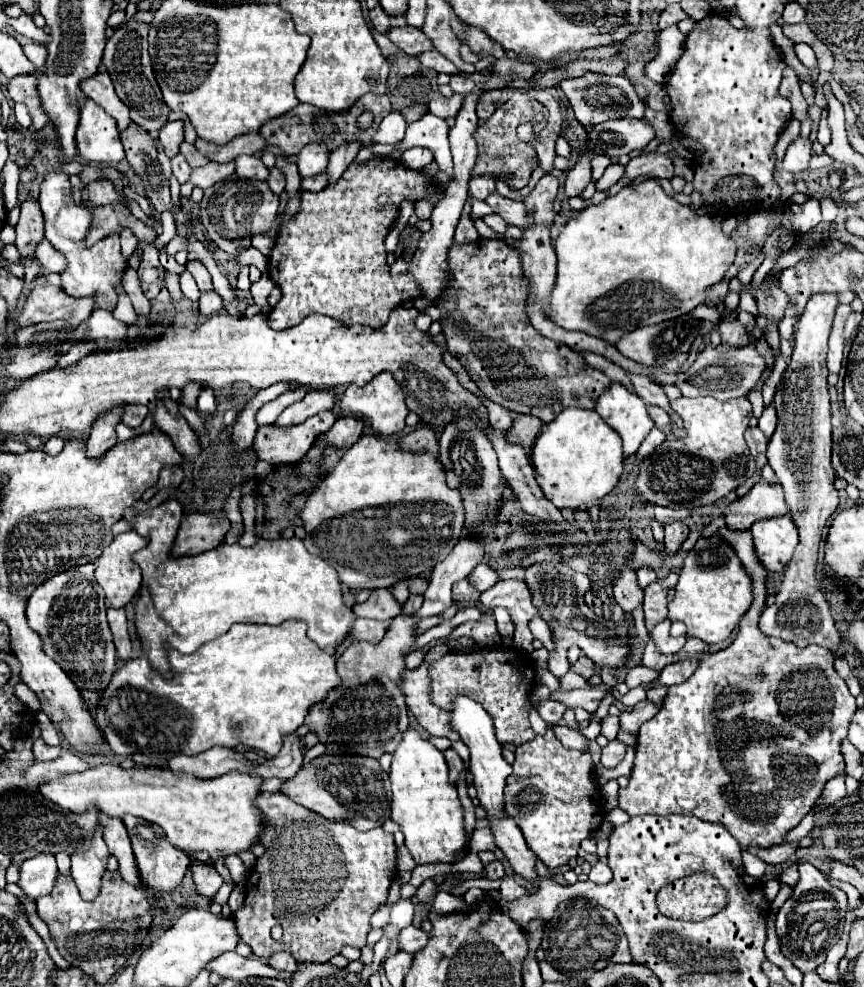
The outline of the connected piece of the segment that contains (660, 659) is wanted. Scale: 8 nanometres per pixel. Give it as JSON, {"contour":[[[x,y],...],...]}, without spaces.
{"contour":[[[649,643],[645,653],[643,653],[643,667],[649,667],[649,669],[655,669],[655,671],[661,671],[665,667],[665,655],[659,655],[655,651],[655,645]]]}

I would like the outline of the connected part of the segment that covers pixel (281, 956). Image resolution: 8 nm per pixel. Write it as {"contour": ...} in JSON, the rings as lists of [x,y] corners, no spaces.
{"contour":[[[275,953],[269,957],[269,965],[275,969],[283,969],[283,971],[295,971],[297,969],[297,961],[293,959],[291,953]]]}

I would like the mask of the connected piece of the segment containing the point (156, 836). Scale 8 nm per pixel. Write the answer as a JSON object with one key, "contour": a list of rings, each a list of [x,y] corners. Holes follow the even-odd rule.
{"contour":[[[131,814],[124,815],[122,820],[129,833],[129,839],[133,843],[133,853],[135,853],[135,859],[137,859],[139,873],[143,875],[143,881],[155,891],[155,895],[161,895],[163,891],[169,891],[169,889],[177,887],[181,883],[183,875],[185,875],[185,869],[191,863],[191,859],[187,859],[187,853],[171,847],[165,841],[165,833],[157,825],[151,825],[151,823],[147,823],[147,821]],[[136,825],[137,829],[134,829]]]}

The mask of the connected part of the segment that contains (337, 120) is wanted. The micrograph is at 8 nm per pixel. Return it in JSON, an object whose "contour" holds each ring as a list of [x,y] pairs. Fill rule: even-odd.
{"contour":[[[365,95],[363,99],[359,99],[349,111],[345,113],[329,113],[329,111],[323,111],[323,109],[317,109],[313,105],[307,105],[307,103],[299,103],[293,111],[285,113],[279,121],[271,121],[267,125],[263,125],[263,129],[259,129],[259,135],[267,141],[267,145],[271,147],[279,147],[285,155],[297,155],[301,151],[301,147],[305,147],[309,141],[315,141],[319,143],[323,149],[327,151],[335,151],[337,147],[341,147],[343,143],[347,141],[359,141],[363,147],[371,147],[373,143],[373,135],[381,123],[381,119],[391,111],[391,103],[389,103],[389,97],[387,95]],[[361,111],[371,111],[375,121],[369,129],[365,131],[359,131],[355,121],[357,117],[361,115]]]}

